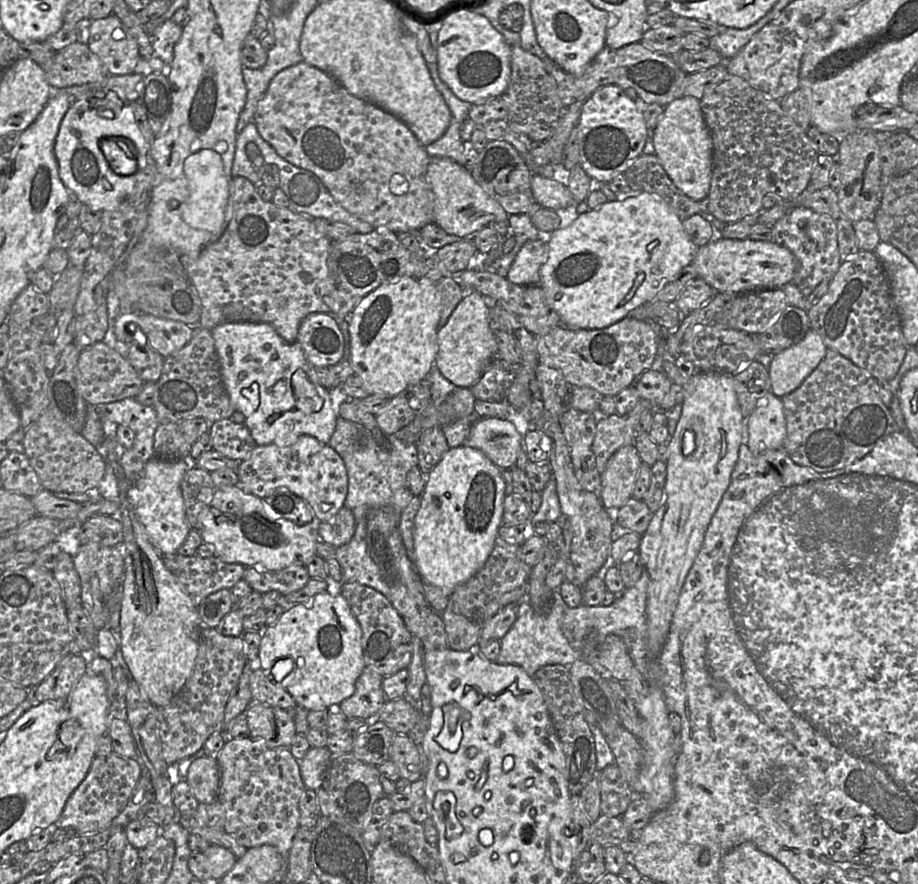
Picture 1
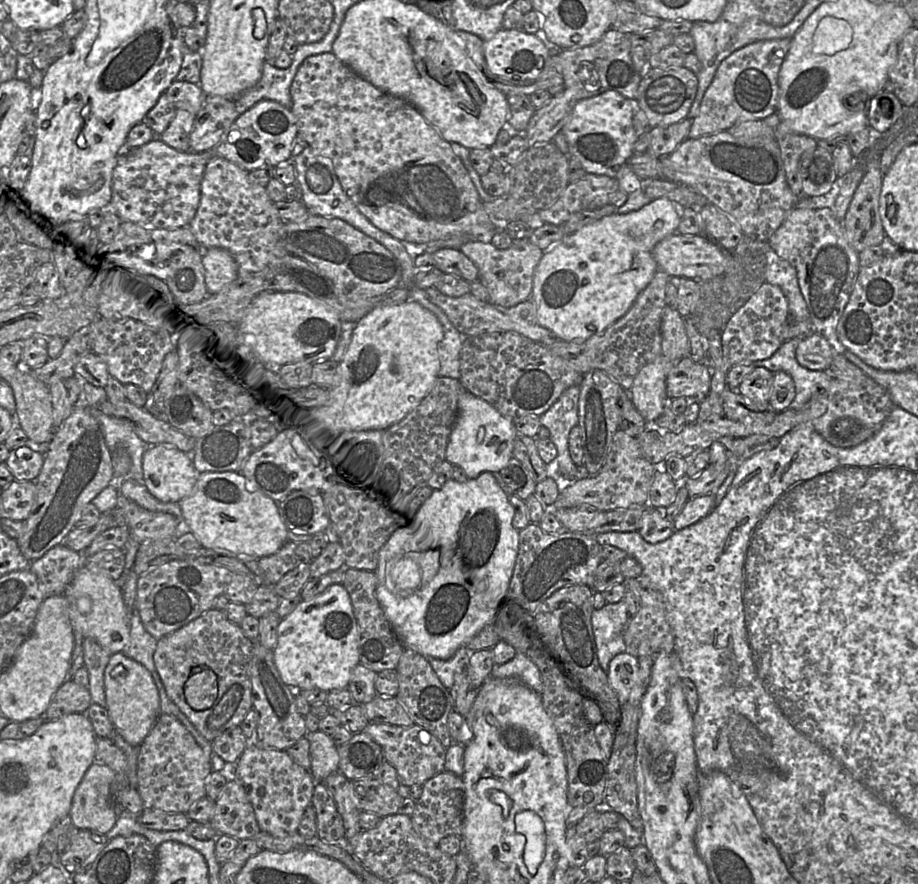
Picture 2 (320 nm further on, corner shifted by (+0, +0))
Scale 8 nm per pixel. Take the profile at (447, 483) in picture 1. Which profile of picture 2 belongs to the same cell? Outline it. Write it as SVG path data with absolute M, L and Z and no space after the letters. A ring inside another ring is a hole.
M483 472L465 482L447 481L392 533L378 554L376 598L405 647L423 657L450 659L476 634L489 627L504 599L518 549L519 530L512 525L514 508L493 474Z

